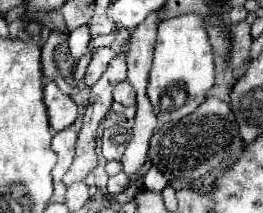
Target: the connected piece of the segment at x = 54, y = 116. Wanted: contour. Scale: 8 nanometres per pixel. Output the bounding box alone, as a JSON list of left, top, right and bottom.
[43,81,77,133]

